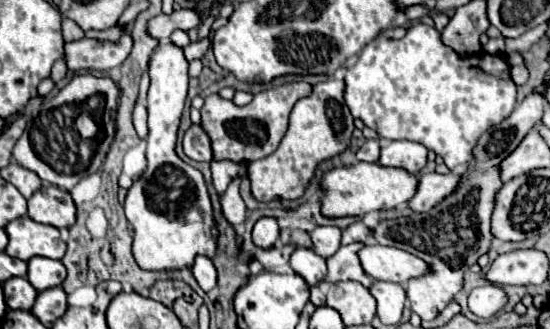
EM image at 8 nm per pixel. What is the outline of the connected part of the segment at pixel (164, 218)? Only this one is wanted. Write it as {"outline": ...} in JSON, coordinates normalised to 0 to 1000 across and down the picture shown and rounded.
{"outline":[[[287,134],[273,170],[269,274],[269,505],[251,553],[240,559],[225,608],[225,644],[244,693],[240,772],[258,821],[335,821],[356,778],[389,784],[396,748],[396,693],[375,547],[364,517],[338,498],[316,462],[327,347],[342,286],[342,182],[320,134]]]}

